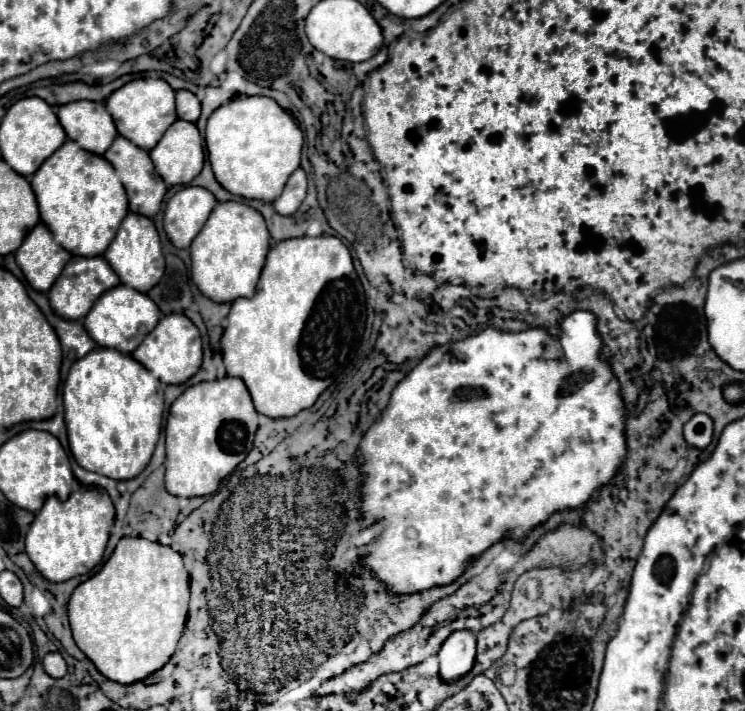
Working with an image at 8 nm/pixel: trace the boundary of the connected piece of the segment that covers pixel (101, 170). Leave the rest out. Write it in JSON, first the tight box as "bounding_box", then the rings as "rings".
{"bounding_box":[30,140,128,254],"rings":[[[66,140],[30,178],[38,208],[40,208],[40,220],[42,224],[54,234],[54,240],[64,248],[70,250],[70,254],[104,254],[106,246],[114,240],[114,234],[118,232],[118,226],[122,218],[128,214],[128,198],[126,190],[116,176],[110,162],[106,162],[104,156],[90,154],[82,150],[76,142]]]}

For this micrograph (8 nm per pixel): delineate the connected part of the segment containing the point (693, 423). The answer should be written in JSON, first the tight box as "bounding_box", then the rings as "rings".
{"bounding_box":[684,414,712,450],"rings":[[[694,414],[684,424],[684,440],[694,448],[704,450],[712,442],[712,420],[710,420],[710,416]]]}

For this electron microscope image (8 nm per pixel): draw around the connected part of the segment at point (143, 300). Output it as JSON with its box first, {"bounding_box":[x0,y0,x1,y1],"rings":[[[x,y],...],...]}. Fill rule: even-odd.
{"bounding_box":[84,286,160,354],"rings":[[[116,286],[114,290],[108,290],[106,294],[102,294],[98,298],[98,302],[92,306],[90,314],[84,318],[84,326],[86,332],[90,334],[90,338],[94,338],[94,342],[102,348],[114,348],[122,354],[132,354],[142,338],[154,330],[154,326],[160,320],[160,310],[158,306],[146,296],[146,294],[138,294],[134,288],[130,286]]]}

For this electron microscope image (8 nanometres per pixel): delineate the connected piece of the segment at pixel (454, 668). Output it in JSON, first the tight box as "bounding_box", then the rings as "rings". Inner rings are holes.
{"bounding_box":[438,630,476,684],"rings":[[[458,630],[450,634],[450,638],[442,644],[442,650],[438,654],[442,682],[452,684],[472,670],[476,658],[474,642],[476,636],[470,630]]]}

